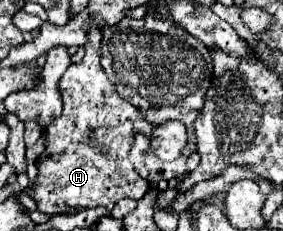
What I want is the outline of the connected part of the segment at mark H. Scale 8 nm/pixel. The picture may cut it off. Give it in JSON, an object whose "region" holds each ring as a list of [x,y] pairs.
{"region":[[[91,29],[89,41],[85,45],[85,57],[71,65],[65,75],[59,79],[59,91],[63,101],[61,117],[55,119],[45,127],[47,143],[37,159],[37,177],[31,181],[33,189],[25,189],[25,193],[37,203],[37,209],[47,215],[65,215],[71,209],[91,209],[91,207],[107,207],[113,209],[117,201],[129,197],[129,199],[141,199],[149,191],[149,183],[141,179],[141,175],[135,171],[133,163],[129,161],[129,151],[133,147],[135,133],[139,133],[147,121],[145,115],[133,107],[127,99],[123,99],[115,85],[109,81],[101,67],[101,31]]]}

